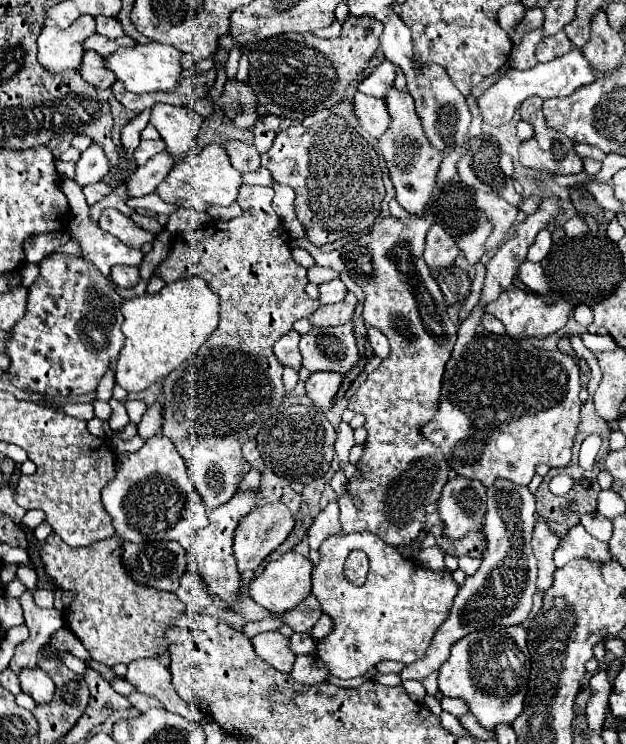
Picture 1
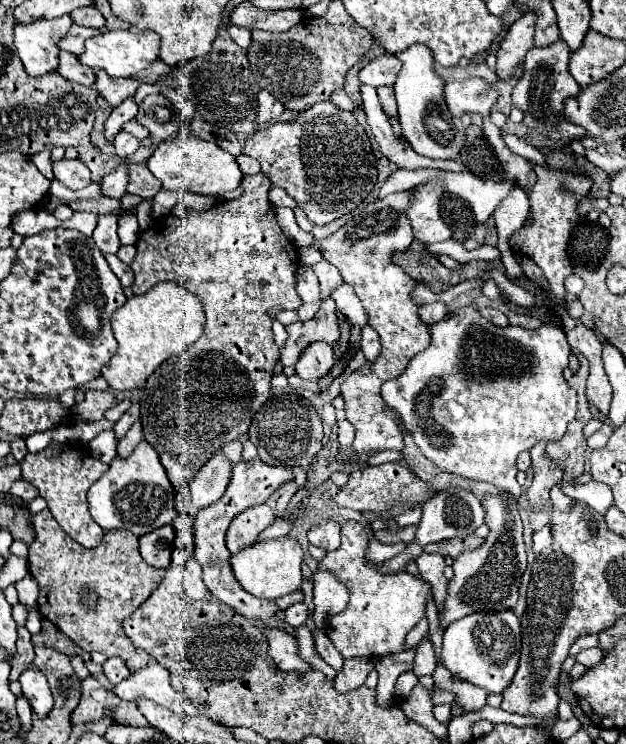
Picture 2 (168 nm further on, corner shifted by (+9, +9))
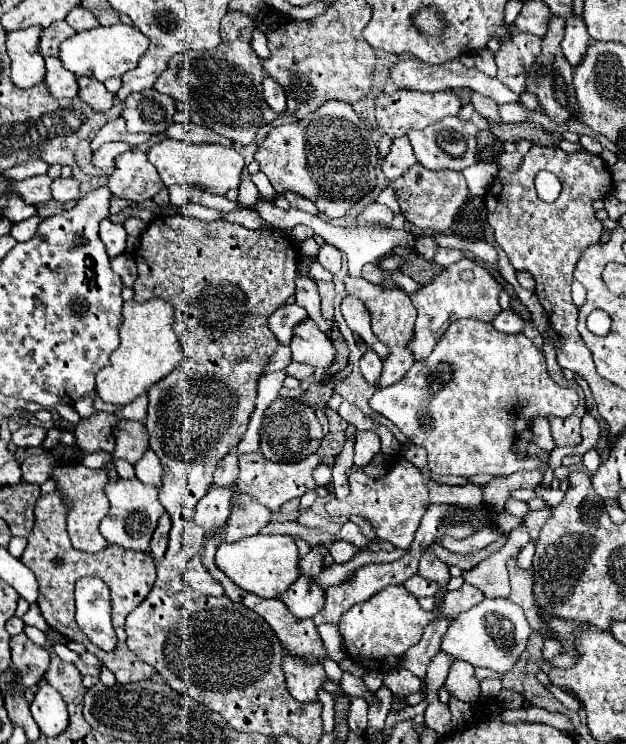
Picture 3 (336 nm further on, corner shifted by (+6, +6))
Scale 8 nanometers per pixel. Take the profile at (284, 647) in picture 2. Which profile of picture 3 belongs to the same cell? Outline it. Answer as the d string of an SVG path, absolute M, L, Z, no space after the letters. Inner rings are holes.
M285 653L283 671L287 677L287 689L297 701L301 703L317 701L317 691L323 687L327 679L323 665L315 663L311 667L311 665L301 663L299 659L293 659L289 653Z

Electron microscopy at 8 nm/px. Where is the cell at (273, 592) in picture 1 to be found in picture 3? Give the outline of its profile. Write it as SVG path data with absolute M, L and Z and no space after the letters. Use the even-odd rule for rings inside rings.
M251 535L235 543L221 541L215 555L215 565L241 589L259 597L271 599L287 591L287 587L299 577L299 553L293 537L289 535Z

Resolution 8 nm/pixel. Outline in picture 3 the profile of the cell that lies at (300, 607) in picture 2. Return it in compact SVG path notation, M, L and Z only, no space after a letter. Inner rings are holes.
M299 575L299 579L283 593L281 601L289 607L289 611L299 617L299 619L307 619L307 617L315 617L325 603L325 595L321 585L315 583L315 579Z

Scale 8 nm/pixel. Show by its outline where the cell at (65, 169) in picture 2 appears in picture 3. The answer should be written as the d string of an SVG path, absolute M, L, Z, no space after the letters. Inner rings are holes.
M59 177L51 183L51 193L53 199L59 203L67 203L67 201L77 201L79 199L79 181L73 177Z

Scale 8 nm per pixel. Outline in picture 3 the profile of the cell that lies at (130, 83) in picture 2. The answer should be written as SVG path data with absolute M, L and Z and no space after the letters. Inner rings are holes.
M77 77L79 85L79 99L83 99L93 111L107 113L113 103L113 93L107 91L107 87L91 77Z

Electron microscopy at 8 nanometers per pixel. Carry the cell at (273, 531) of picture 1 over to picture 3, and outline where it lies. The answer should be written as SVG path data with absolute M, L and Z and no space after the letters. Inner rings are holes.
M233 487L231 505L233 505L231 515L225 525L225 539L229 543L233 543L241 537L259 533L261 527L269 521L271 511L265 505L261 505L257 499L251 499L249 495L241 495L235 487Z

